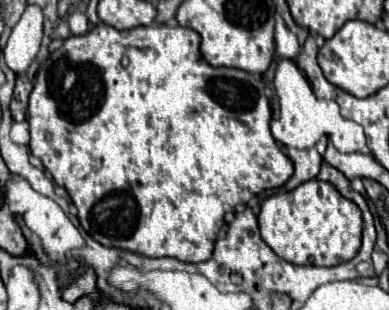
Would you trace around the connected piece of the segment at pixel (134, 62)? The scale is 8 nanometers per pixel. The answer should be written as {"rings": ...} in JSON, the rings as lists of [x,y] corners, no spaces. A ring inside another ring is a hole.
{"rings":[[[99,23],[95,25],[89,33],[85,35],[71,35],[69,39],[63,41],[63,45],[53,51],[39,67],[37,75],[35,75],[35,81],[33,81],[33,91],[31,91],[31,97],[29,97],[29,111],[27,111],[27,121],[29,121],[29,127],[31,127],[31,141],[29,141],[29,151],[31,155],[35,155],[37,159],[43,161],[45,169],[51,173],[53,181],[61,187],[65,187],[71,195],[71,201],[73,205],[77,207],[77,217],[79,217],[79,223],[81,227],[101,245],[105,247],[117,247],[117,249],[125,249],[125,251],[133,251],[133,253],[139,253],[139,255],[145,255],[145,257],[173,257],[173,259],[179,259],[179,261],[187,261],[187,263],[199,263],[199,261],[207,261],[211,255],[213,255],[213,247],[215,247],[215,241],[217,241],[217,233],[219,229],[223,227],[225,223],[225,215],[227,213],[235,213],[235,207],[237,205],[247,205],[255,195],[259,195],[261,191],[265,189],[279,189],[287,183],[287,179],[293,175],[293,161],[281,151],[281,147],[277,145],[277,141],[273,139],[271,135],[271,129],[269,129],[269,121],[271,121],[271,101],[267,97],[267,91],[265,91],[265,83],[257,77],[253,77],[251,73],[247,71],[241,71],[241,69],[229,69],[229,67],[221,67],[221,69],[215,69],[211,67],[207,61],[203,63],[201,59],[201,51],[199,51],[199,45],[201,45],[201,37],[197,31],[193,29],[187,29],[187,27],[167,27],[167,25],[151,25],[151,27],[135,27],[135,29],[127,29],[127,31],[117,31],[115,27],[107,25],[107,23]],[[123,57],[129,59],[127,65],[123,65]]]}

